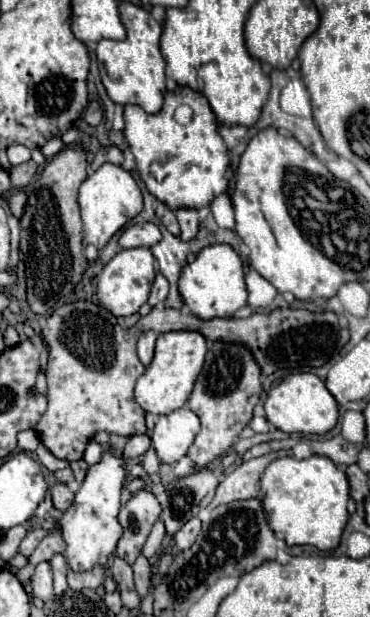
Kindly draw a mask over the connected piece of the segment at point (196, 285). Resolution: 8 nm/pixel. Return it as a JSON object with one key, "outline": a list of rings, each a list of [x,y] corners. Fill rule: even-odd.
{"outline":[[[215,243],[209,247],[203,247],[191,263],[187,263],[181,269],[179,277],[179,293],[191,313],[195,313],[201,319],[213,319],[213,317],[231,317],[237,309],[247,305],[247,291],[243,281],[243,263],[239,255],[233,251],[231,245]]]}

